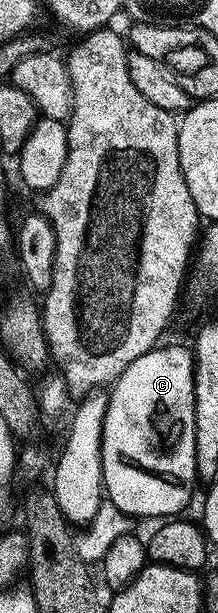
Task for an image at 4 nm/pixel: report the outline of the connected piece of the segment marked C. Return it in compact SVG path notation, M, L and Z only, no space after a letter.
M159 346L157 349L148 352L144 357L140 357L130 367L127 367L118 382L113 384L109 392L108 413L104 421L104 435L102 437L102 477L104 480L104 491L109 502L114 503L116 509L124 515L129 515L131 520L138 519L158 519L166 521L171 517L178 517L190 503L190 498L194 495L194 483L199 482L198 470L196 469L196 393L194 392L194 380L196 378L196 364L194 356L189 350L182 347Z

